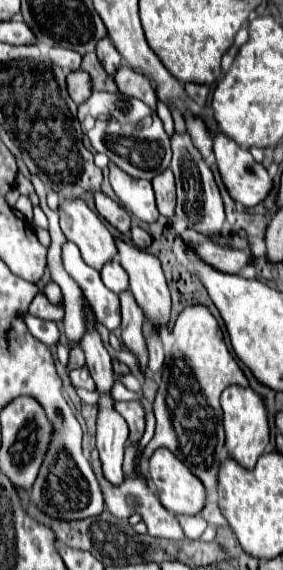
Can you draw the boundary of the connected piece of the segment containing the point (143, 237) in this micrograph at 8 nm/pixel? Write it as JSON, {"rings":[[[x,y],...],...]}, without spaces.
{"rings":[[[134,226],[134,228],[132,228],[132,242],[134,242],[138,248],[146,250],[146,248],[152,244],[152,236],[150,236],[144,228]]]}

